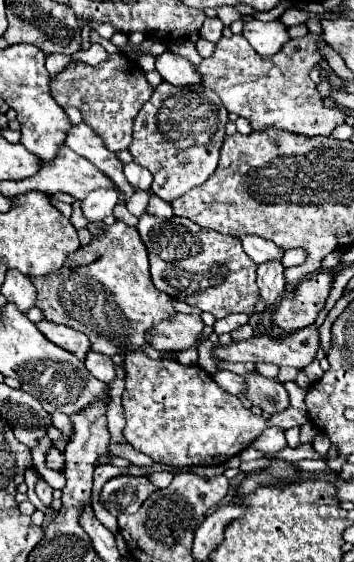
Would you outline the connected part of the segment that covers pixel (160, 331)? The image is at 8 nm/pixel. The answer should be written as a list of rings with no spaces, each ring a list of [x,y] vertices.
[[[178,314],[174,322],[164,322],[154,328],[154,334],[150,334],[150,346],[156,350],[188,350],[200,342],[202,330],[204,324],[200,316]]]

